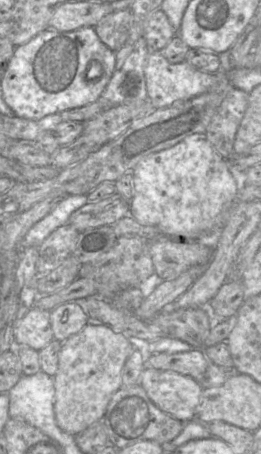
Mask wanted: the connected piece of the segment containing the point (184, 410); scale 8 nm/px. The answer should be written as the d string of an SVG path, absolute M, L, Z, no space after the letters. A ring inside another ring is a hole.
M144 368L139 384L161 411L182 423L195 419L203 388L191 377L174 371Z

